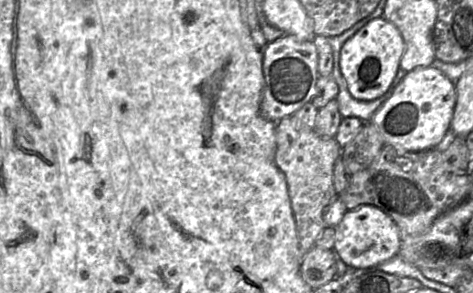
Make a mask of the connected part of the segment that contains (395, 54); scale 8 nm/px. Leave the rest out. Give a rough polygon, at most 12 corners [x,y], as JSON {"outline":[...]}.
{"outline":[[382,16],[340,50],[350,94],[384,95],[405,43]]}

